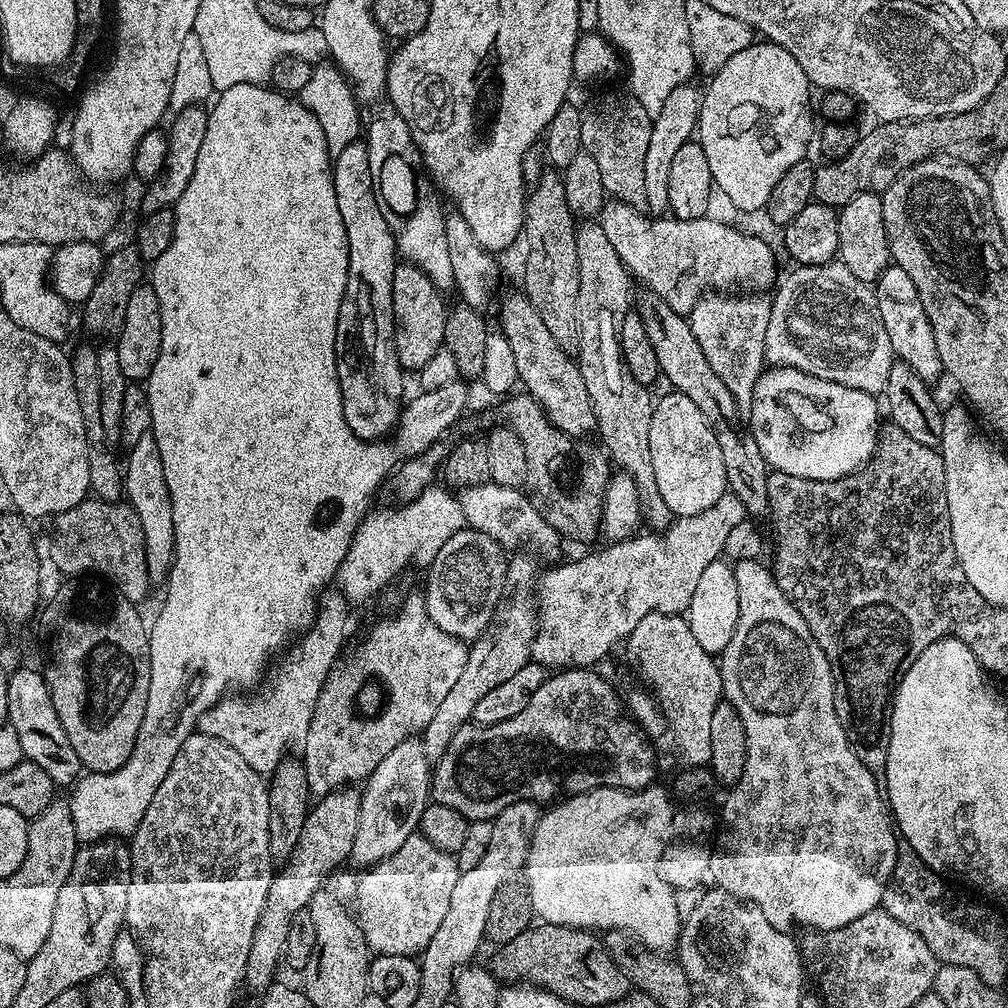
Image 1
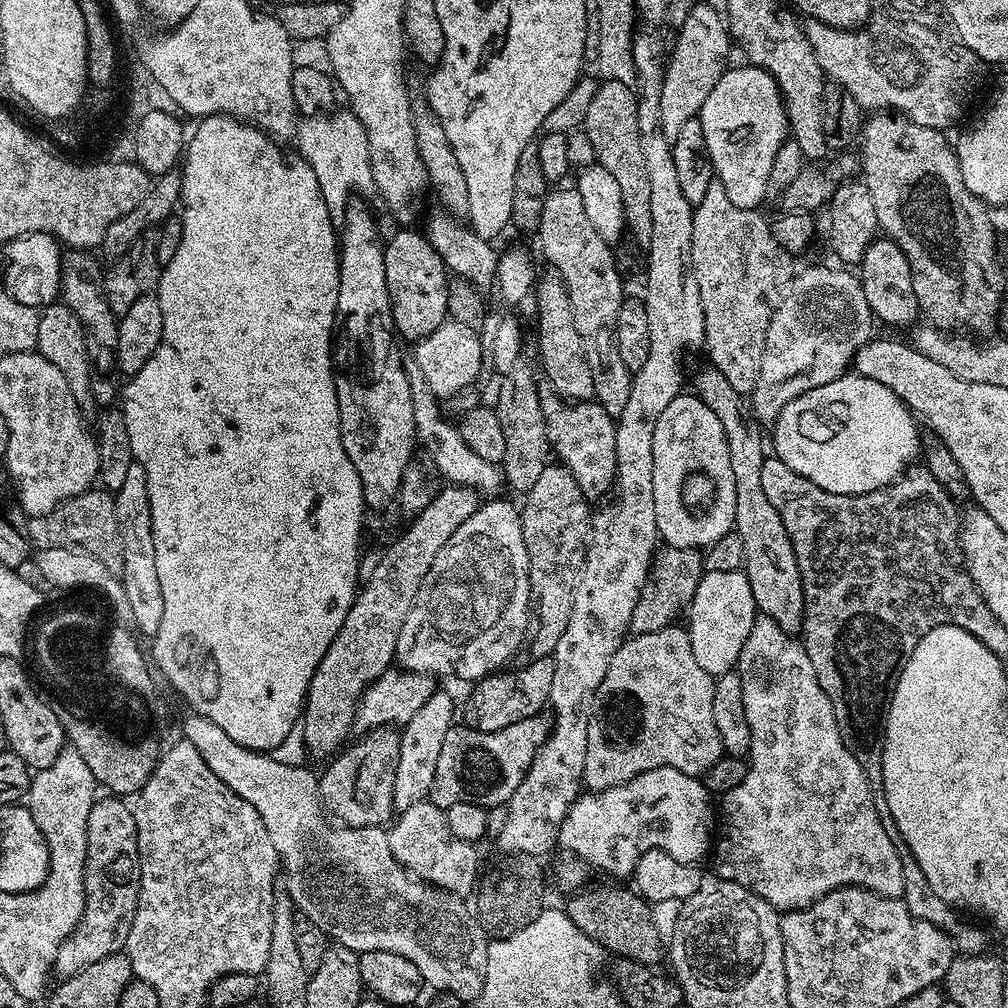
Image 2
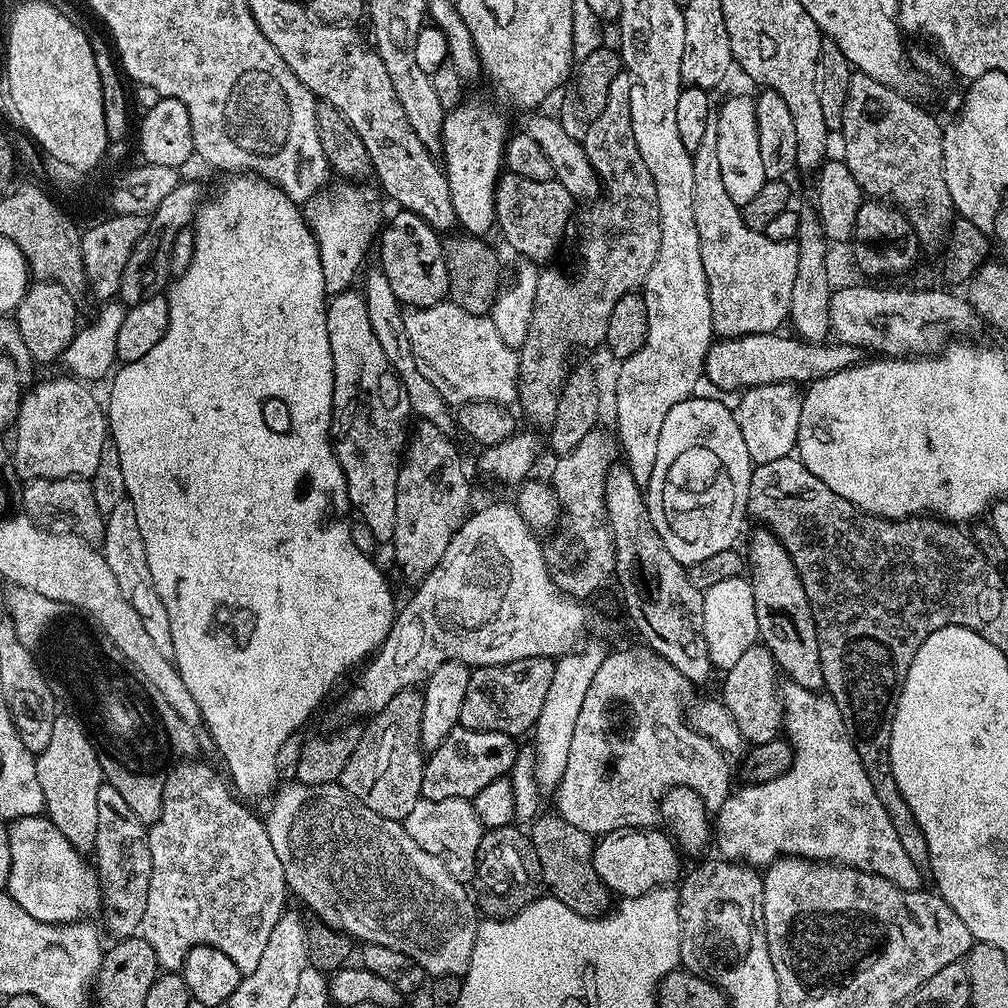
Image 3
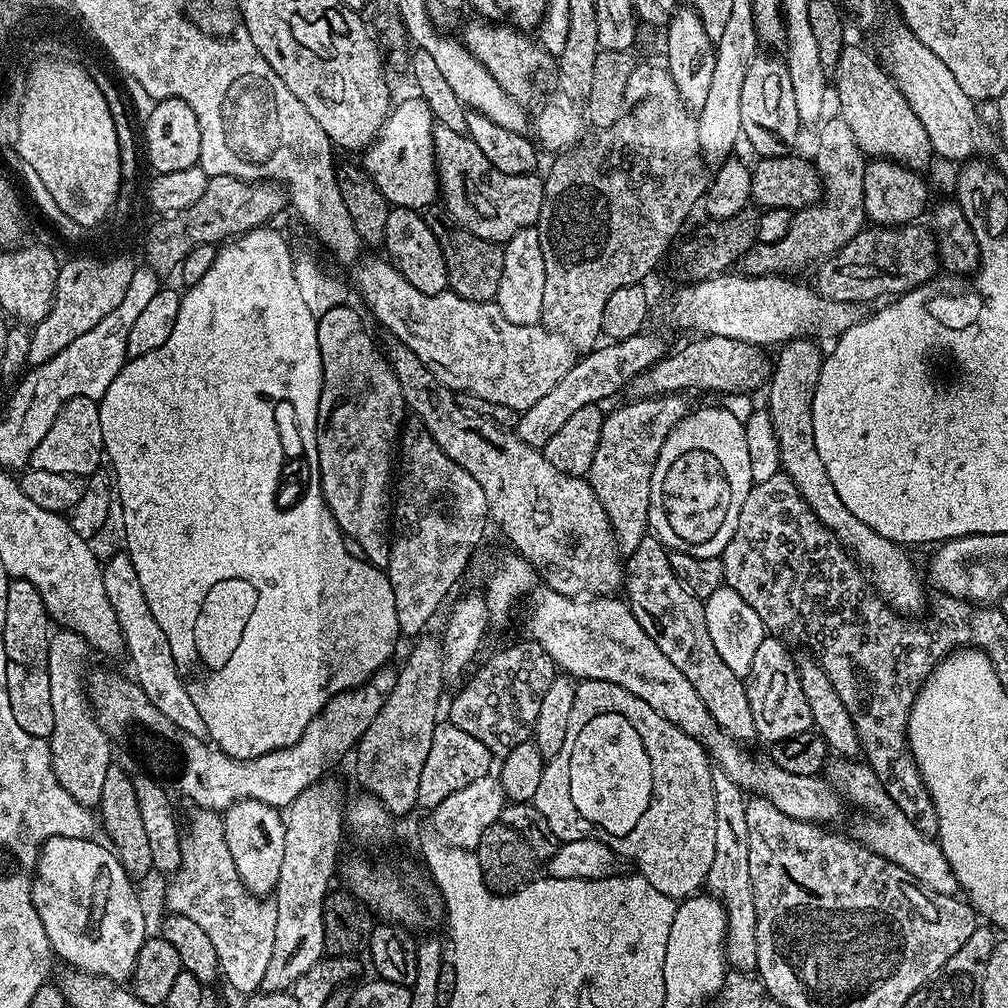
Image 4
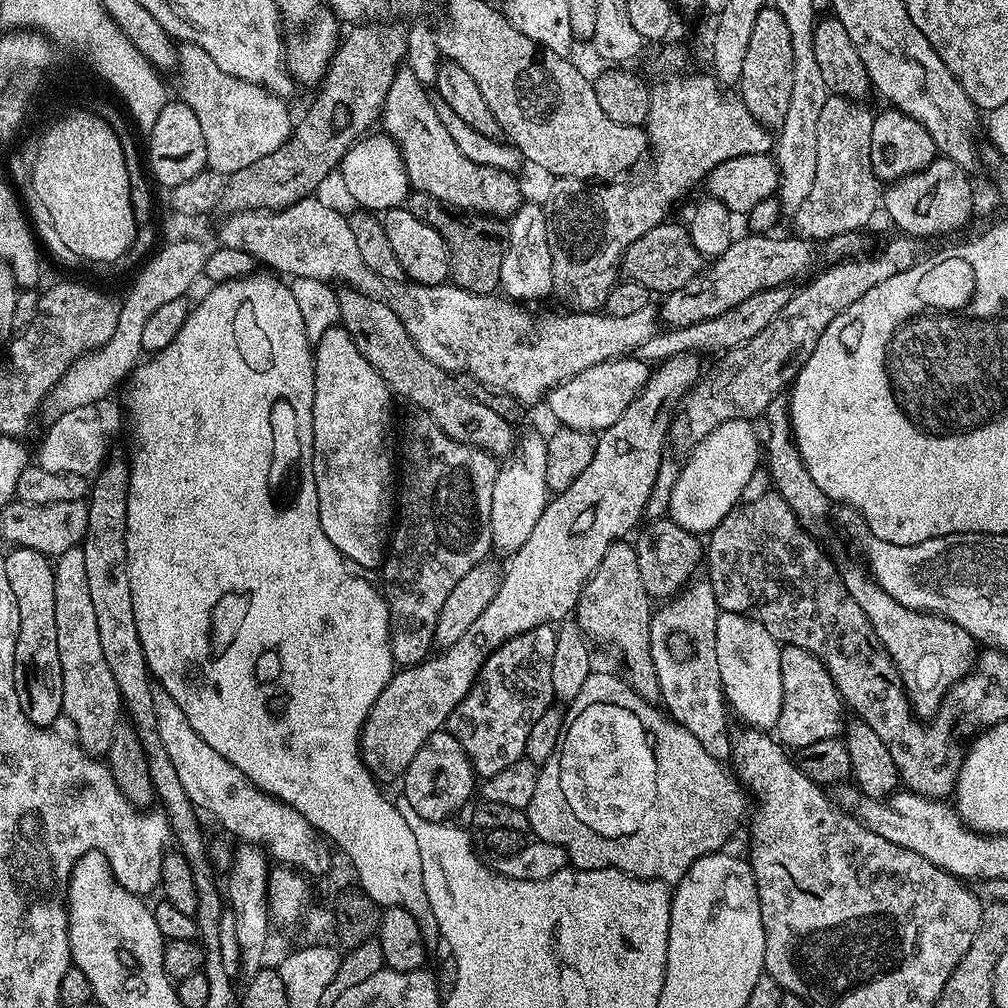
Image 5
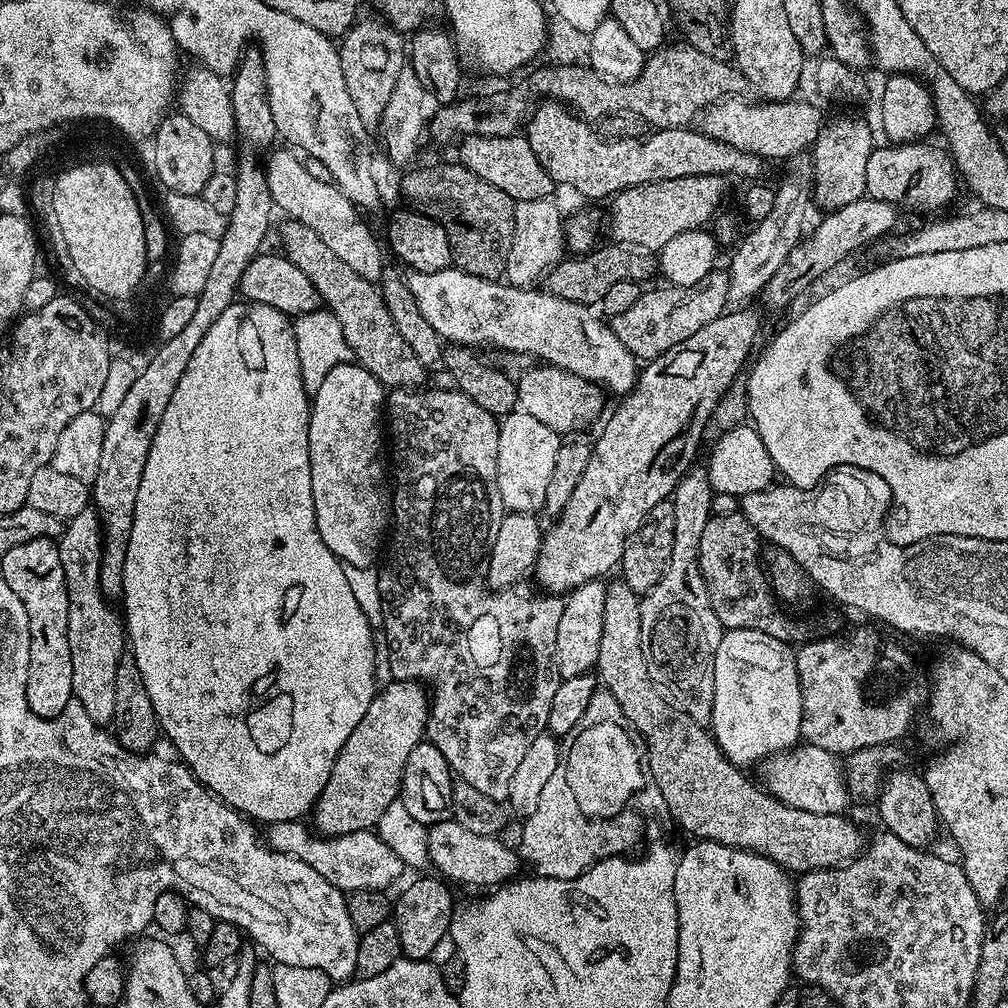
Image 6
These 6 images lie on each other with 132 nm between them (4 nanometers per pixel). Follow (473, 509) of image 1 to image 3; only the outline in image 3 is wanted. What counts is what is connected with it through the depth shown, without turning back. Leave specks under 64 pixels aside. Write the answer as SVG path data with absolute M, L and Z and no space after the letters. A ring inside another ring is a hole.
M372 266L367 272L368 269L362 276L362 284L364 280L362 291L366 310L370 313L370 326L374 329L374 336L378 338L378 346L382 346L382 351L386 353L386 362L392 367L392 371L406 390L406 398L410 402L412 412L421 420L434 422L434 426L443 430L450 429L449 427L453 427L454 424L450 405L442 398L442 394L438 394L438 390L434 390L434 382L430 382L430 378L426 378L422 370L418 370L418 362L414 362L414 350L410 350L410 338L406 335L405 309L394 294L394 290L390 290L390 278L386 278L386 274L379 266Z

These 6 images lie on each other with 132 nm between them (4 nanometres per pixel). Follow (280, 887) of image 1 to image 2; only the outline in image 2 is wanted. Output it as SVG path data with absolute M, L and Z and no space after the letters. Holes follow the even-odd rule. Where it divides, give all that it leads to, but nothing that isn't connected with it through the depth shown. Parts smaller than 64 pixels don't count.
M385 726L363 733L359 739L357 744L349 743L331 757L329 768L319 773L320 802L347 827L379 828L389 823L394 814L393 786L400 737L395 729Z

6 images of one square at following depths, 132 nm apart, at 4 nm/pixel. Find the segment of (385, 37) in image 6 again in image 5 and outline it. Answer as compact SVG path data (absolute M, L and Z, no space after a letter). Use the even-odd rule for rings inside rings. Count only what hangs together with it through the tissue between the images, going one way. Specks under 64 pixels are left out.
M404 66L396 73L384 103L383 131L391 140L396 141L396 146L400 149L400 158L404 173L408 175L409 185L415 191L438 198L441 204L446 204L453 210L511 218L522 203L517 177L494 166L470 162L458 147L454 146L449 132L435 113L433 97L428 92L429 89L415 77L414 70Z

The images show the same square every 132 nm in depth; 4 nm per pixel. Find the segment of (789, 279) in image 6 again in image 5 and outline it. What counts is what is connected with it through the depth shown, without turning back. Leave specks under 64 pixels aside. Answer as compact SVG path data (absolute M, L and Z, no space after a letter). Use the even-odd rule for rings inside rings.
M788 286L767 288L754 294L754 298L746 298L746 302L738 302L738 306L730 306L730 310L726 310L726 314L721 316L694 322L694 326L667 327L665 330L658 330L653 336L646 338L646 342L639 348L639 359L659 362L687 352L723 354L730 348L742 346L746 342L750 342L750 338L754 338L754 334L762 334L762 330L766 330L766 326L770 326L770 322L774 322L774 318L778 318L778 314L782 314L782 306L786 306L786 302L790 302L792 293L793 289Z

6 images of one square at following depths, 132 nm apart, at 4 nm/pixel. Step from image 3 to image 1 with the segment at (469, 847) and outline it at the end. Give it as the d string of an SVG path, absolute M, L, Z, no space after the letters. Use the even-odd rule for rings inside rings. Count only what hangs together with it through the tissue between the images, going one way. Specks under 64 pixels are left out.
M413 834L390 854L367 869L356 892L355 915L369 949L376 956L402 954L415 957L434 938L446 910L450 910L450 894L458 886L460 861L453 853L434 846L423 834Z

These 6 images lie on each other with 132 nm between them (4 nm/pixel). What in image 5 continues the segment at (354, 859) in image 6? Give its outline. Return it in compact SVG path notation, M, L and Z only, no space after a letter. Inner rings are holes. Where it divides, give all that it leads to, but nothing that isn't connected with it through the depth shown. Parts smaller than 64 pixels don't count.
M153 687L152 693L158 738L162 738L162 746L166 746L166 754L170 754L170 763L174 765L182 790L186 790L186 798L190 798L192 805L201 813L209 812L240 842L259 846L277 865L291 866L312 878L322 875L332 864L333 849L317 828L310 826L298 810L252 784L250 778L246 778L238 766L226 762L214 746L206 746L206 742L198 738L198 730L194 730L186 714L182 714L182 706L178 706L164 688Z

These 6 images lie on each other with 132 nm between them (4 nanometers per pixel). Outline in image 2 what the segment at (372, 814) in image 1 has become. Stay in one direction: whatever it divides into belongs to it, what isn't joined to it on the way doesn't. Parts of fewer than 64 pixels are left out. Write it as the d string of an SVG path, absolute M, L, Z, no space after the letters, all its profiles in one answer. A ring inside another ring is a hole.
M433 691L426 702L422 702L418 714L402 726L399 733L400 749L398 750L396 773L394 774L393 802L397 809L403 810L414 806L420 800L429 799L434 782L434 766L438 766L438 754L446 734L454 727L452 715L458 712L458 704L452 701L448 692Z

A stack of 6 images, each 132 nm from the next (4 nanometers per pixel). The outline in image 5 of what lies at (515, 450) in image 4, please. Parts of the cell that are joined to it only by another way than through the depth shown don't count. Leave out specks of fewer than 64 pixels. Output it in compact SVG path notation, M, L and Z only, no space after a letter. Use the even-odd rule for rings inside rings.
M347 286L341 287L336 293L340 307L340 324L354 338L354 346L370 366L385 382L397 397L409 400L419 411L425 412L450 438L484 452L492 453L493 457L504 458L513 451L513 425L506 422L494 410L482 406L482 402L474 402L474 398L467 396L460 389L457 377L445 368L434 366L418 346L406 334L406 326L390 310L390 306L383 300L375 300L372 296L362 296L359 292ZM617 542L610 546L610 550L606 550L598 570L586 582L574 613L575 623L580 625L585 636L595 643L597 640L600 644L609 644L624 659L623 675L628 685L649 702L660 700L658 674L650 654L653 611L653 601L646 586L642 586L642 573L638 571L635 547L628 542Z

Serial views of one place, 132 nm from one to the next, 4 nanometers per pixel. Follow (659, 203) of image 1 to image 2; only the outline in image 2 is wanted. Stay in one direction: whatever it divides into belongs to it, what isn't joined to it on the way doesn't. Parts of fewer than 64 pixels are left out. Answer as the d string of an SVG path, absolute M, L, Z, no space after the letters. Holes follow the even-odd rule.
M708 4L694 5L680 24L676 45L673 48L671 45L664 65L664 81L660 83L660 129L670 142L678 138L678 130L682 130L686 122L699 117L702 102L706 102L718 78L730 67L728 26L725 17L717 12Z

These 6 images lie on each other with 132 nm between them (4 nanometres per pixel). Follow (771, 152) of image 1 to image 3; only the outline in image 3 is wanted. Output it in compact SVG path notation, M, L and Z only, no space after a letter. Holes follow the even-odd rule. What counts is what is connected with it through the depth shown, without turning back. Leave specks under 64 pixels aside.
M750 95L732 96L724 105L719 105L714 116L716 145L718 146L718 162L722 169L722 183L726 185L726 194L734 198L734 202L743 206L762 190L764 171L762 157L758 151L758 118L756 117L756 101Z

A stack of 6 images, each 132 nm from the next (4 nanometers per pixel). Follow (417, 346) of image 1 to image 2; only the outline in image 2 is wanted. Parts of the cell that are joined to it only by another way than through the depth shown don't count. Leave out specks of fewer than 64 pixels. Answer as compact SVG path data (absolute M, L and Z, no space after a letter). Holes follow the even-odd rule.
M396 230L392 237L387 237L384 245L384 261L386 262L386 290L390 294L390 306L392 307L392 326L397 337L404 336L409 342L415 342L426 338L426 334L432 334L449 319L446 298L448 297L448 282L450 273L444 266L444 259L434 250L434 246L428 240L423 231Z

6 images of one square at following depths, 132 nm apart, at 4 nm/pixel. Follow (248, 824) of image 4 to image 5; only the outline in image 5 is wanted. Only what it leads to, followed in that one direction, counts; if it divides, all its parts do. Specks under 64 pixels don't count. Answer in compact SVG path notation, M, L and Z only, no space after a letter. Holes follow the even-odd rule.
M240 846L236 856L231 857L230 867L227 869L228 888L226 884L226 904L230 909L230 918L236 923L236 937L240 950L240 972L245 977L258 974L258 970L265 967L264 951L268 948L268 928L270 929L270 909L268 907L268 874L270 871L270 860L259 847Z

